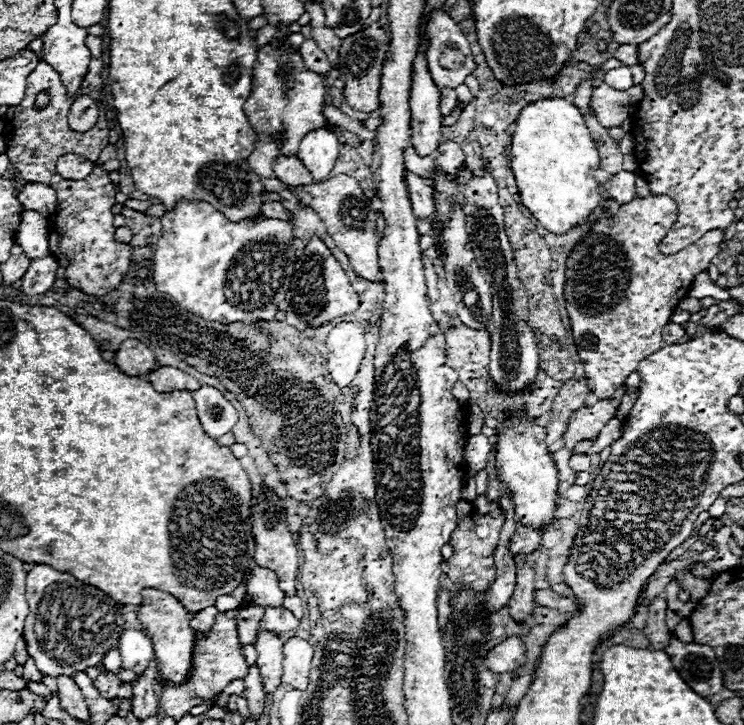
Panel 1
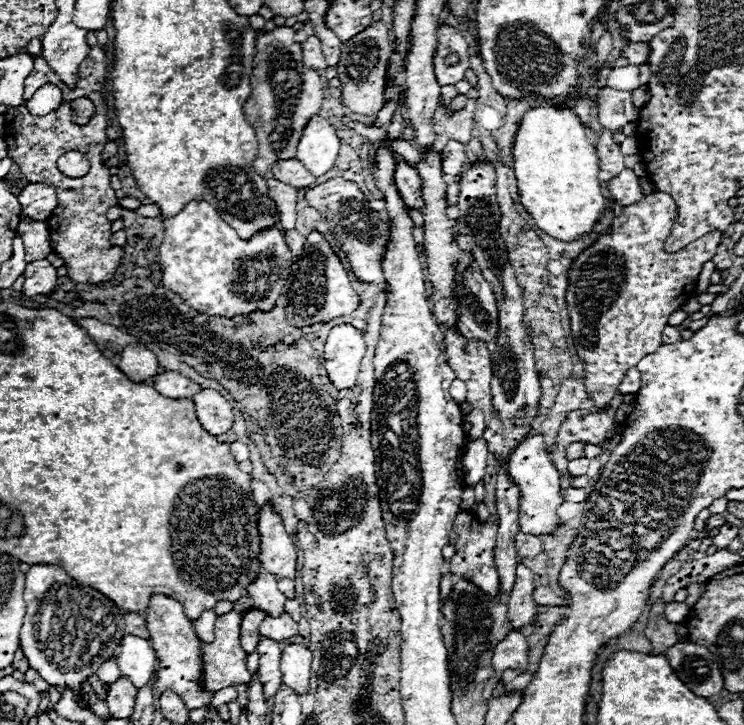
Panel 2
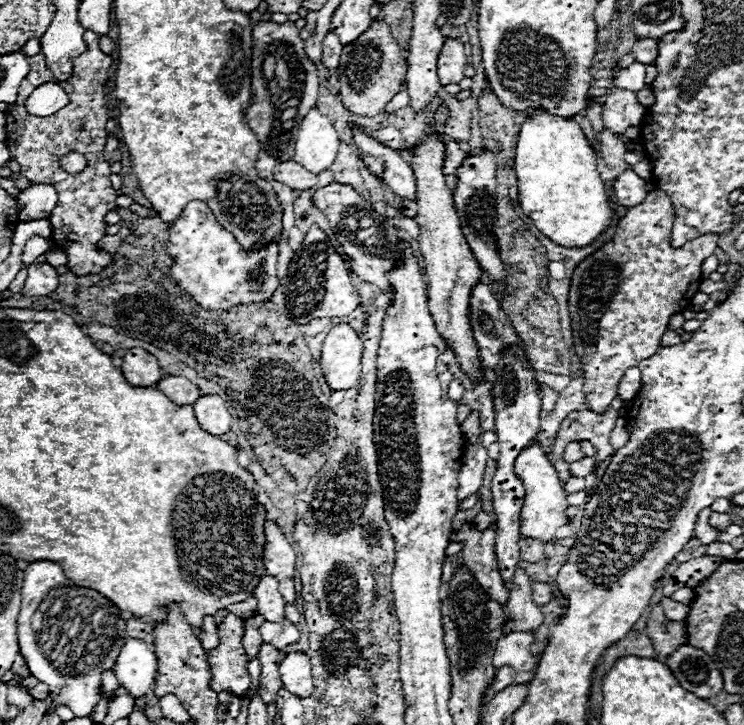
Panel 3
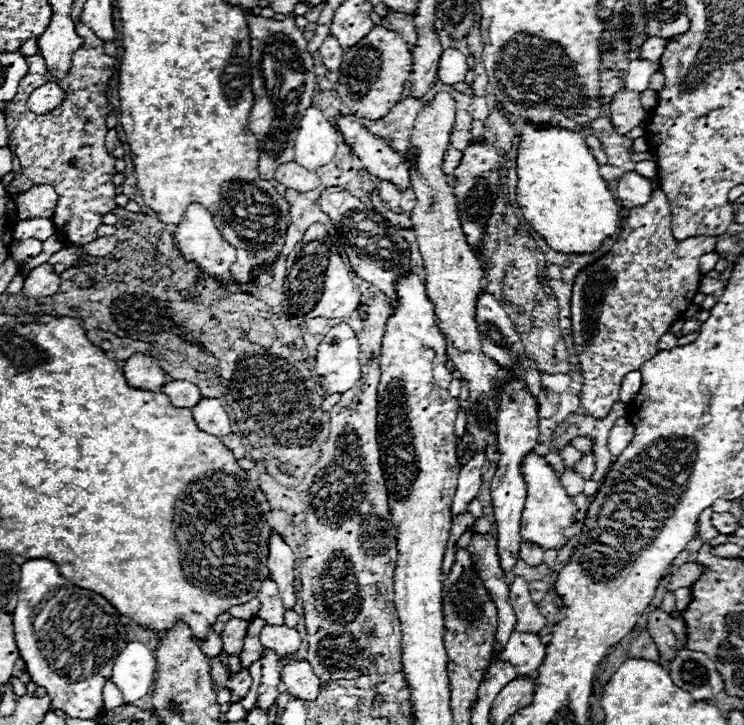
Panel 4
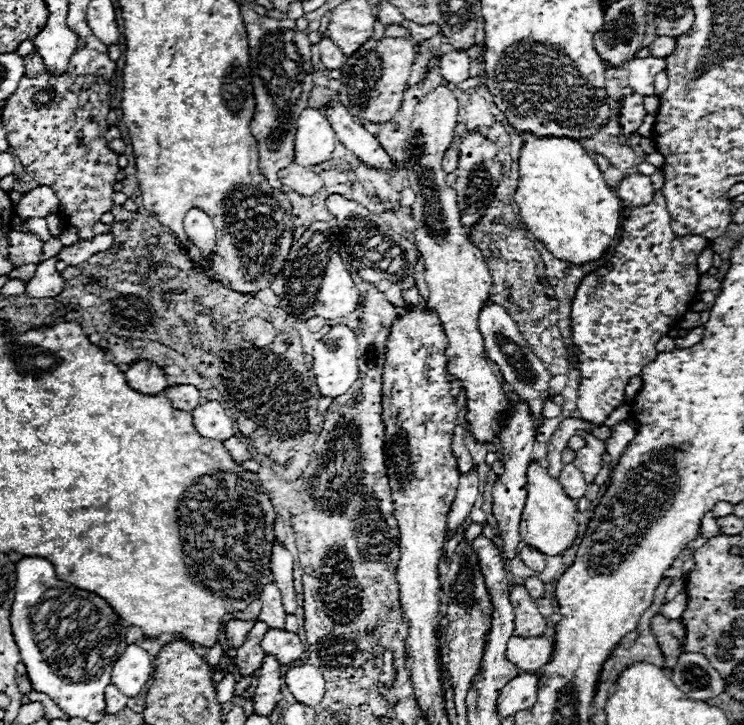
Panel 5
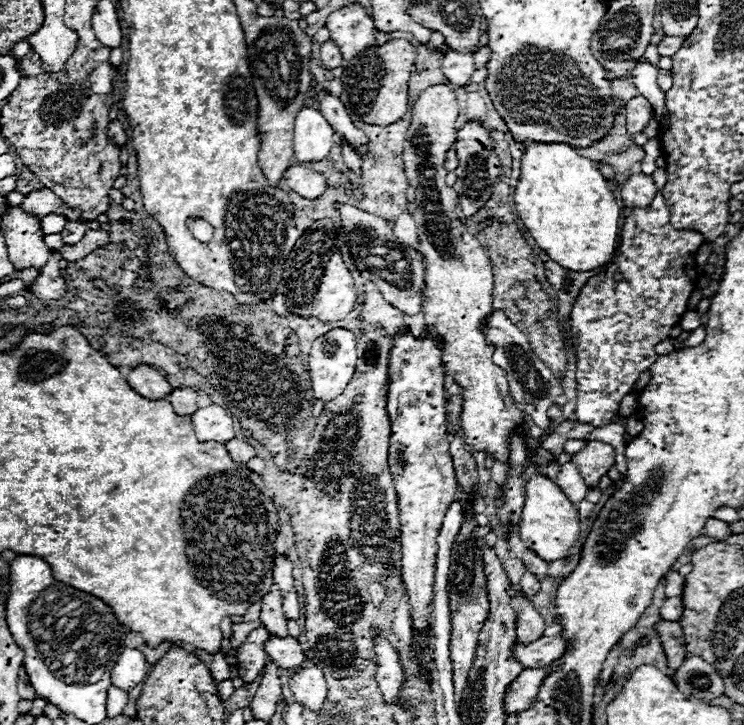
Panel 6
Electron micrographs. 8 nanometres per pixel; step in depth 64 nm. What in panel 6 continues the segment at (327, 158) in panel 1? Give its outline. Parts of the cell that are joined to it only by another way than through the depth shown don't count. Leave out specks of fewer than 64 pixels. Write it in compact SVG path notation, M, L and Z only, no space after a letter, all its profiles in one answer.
M302 108L294 124L294 158L296 162L324 160L336 142L334 130L316 108Z

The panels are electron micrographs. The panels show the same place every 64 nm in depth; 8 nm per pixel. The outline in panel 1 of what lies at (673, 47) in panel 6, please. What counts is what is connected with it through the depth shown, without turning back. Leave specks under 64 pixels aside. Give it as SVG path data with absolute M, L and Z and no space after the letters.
M624 44L624 46L618 46L614 50L614 58L620 60L622 64L626 66L632 66L632 64L638 64L638 48L634 44Z

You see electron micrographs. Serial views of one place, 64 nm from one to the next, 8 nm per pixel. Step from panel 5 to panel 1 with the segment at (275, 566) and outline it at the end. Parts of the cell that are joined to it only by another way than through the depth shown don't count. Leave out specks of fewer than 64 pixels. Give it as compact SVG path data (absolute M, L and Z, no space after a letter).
M264 486L260 490L260 494L256 496L256 504L252 506L252 536L256 536L256 552L254 552L254 560L258 566L264 568L272 568L280 578L280 588L286 594L296 594L294 584L296 584L296 576L298 576L298 548L296 542L292 538L292 532L288 530L288 522L286 522L286 510L282 506L282 500L276 496L276 492L268 486Z

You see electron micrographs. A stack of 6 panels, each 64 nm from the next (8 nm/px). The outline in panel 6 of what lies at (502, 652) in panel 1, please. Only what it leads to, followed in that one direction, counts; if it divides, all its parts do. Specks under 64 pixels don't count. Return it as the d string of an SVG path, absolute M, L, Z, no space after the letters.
M542 636L540 640L530 642L530 644L518 642L514 646L514 658L524 668L544 668L550 662L558 660L566 648L568 644L562 636Z

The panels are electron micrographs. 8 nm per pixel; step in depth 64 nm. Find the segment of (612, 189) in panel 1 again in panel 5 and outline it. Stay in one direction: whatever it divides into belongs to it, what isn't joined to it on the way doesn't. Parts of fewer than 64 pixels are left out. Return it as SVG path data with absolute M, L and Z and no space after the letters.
M630 174L620 182L620 186L616 188L616 194L620 196L624 206L636 208L636 206L644 206L644 204L652 202L654 188L652 188L650 176Z

